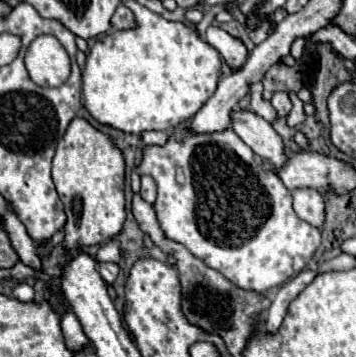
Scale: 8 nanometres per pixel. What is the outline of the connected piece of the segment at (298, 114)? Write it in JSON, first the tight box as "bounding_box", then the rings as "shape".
{"bounding_box":[287,92,306,127],"shape":[[[289,92],[289,97],[293,107],[287,117],[287,124],[290,127],[295,127],[305,120],[306,114],[304,112],[303,102],[297,97],[297,94],[295,92]]]}

